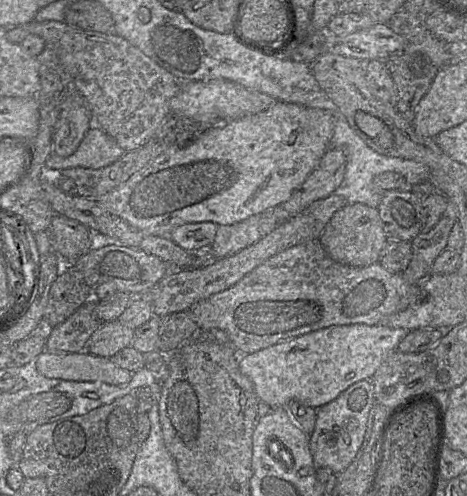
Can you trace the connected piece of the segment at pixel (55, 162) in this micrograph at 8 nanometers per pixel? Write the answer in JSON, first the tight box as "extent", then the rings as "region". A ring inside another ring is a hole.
{"extent":[45,125,125,170],"region":[[[93,125],[85,134],[76,151],[67,157],[51,153],[45,166],[48,169],[64,170],[73,167],[99,169],[123,156],[125,151],[102,128]]]}

